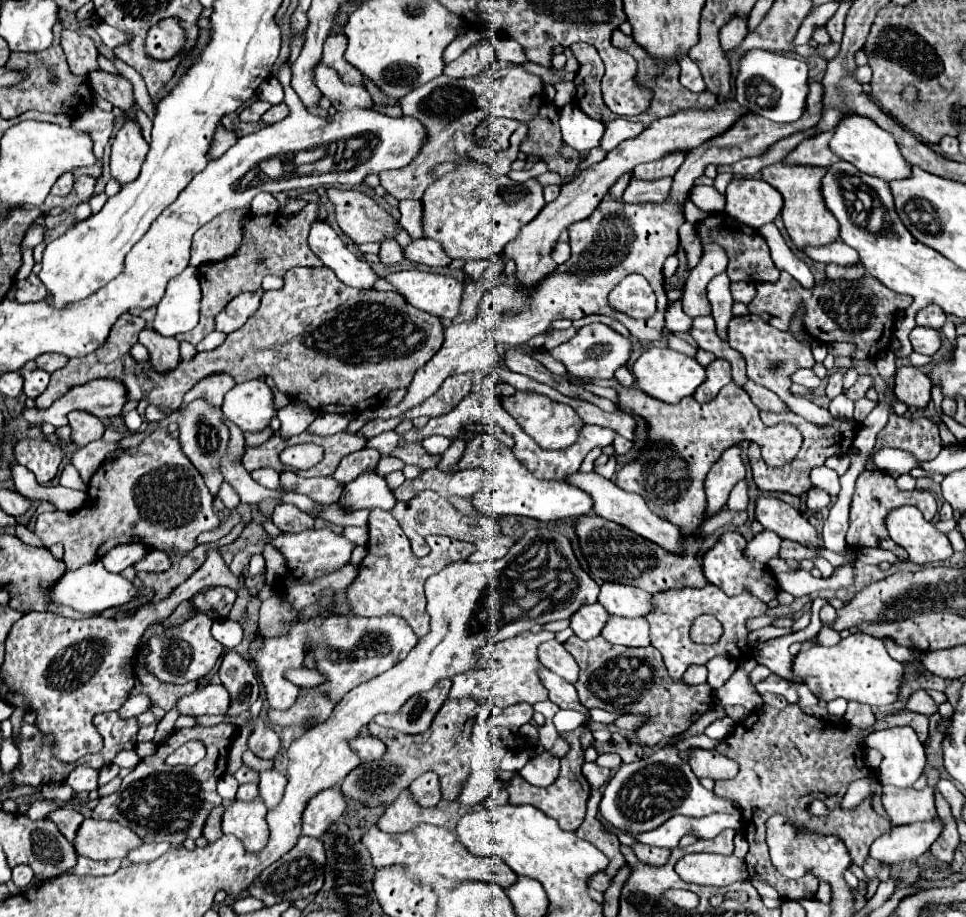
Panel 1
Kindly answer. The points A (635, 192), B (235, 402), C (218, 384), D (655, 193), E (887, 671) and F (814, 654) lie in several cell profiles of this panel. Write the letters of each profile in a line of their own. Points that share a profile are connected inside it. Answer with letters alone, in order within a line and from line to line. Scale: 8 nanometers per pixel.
A D
B
C
E F

